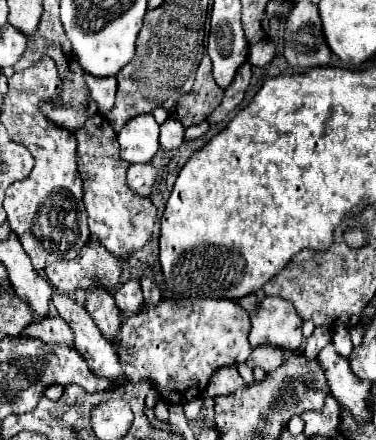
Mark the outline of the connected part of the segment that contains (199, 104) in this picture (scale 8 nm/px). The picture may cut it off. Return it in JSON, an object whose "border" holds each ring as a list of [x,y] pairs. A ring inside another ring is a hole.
{"border":[[[205,55],[195,71],[195,81],[191,91],[177,99],[169,115],[171,117],[175,115],[183,123],[183,127],[203,123],[207,115],[221,103],[221,99],[223,99],[223,91],[219,91],[211,73],[211,63]]]}

